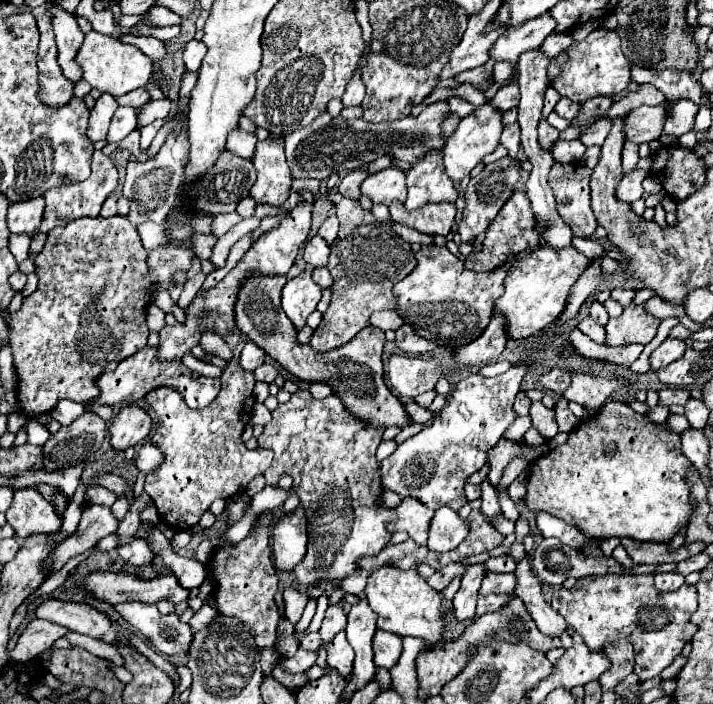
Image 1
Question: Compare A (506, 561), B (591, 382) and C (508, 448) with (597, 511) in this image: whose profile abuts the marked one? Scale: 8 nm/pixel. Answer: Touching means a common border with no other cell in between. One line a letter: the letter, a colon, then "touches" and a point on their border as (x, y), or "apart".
A: apart
B: touches (602, 405)
C: touches (542, 455)

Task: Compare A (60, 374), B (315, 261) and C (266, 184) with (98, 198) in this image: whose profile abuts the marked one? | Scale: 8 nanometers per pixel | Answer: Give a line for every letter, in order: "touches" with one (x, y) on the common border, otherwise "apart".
A: touches (73, 220)
B: apart
C: apart

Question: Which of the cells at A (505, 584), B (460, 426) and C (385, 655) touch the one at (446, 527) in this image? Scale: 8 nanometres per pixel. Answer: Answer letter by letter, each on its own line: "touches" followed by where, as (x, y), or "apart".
A: apart
B: touches (448, 506)
C: apart

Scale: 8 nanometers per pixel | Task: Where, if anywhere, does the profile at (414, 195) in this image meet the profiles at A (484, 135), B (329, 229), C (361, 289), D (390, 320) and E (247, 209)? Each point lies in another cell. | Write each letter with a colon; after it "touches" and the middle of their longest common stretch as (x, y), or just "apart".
A: touches (443, 168)
B: apart
C: apart
D: apart
E: apart

